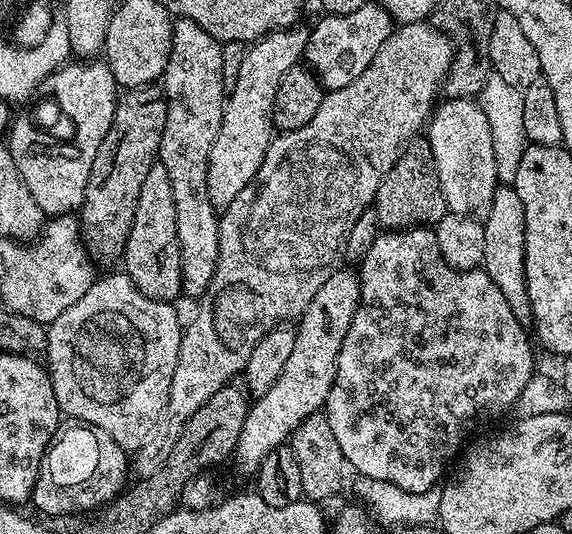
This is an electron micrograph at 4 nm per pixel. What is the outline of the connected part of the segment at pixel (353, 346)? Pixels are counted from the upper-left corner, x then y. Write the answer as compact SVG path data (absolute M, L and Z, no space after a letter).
M416 228L380 232L373 240L373 248L369 248L367 255L361 259L360 266L363 267L358 267L357 270L359 307L353 316L353 324L349 324L349 332L345 332L345 340L337 356L337 372L333 380L333 388L329 392L325 407L329 428L333 432L333 440L337 440L341 448L344 463L350 469L352 466L357 472L356 475L386 482L388 486L396 486L398 490L404 490L410 494L424 494L440 485L444 477L443 469L447 465L448 467L452 465L451 457L455 453L458 455L464 449L465 443L472 437L470 434L474 430L481 429L486 422L501 417L506 410L510 411L514 407L521 396L521 391L525 389L525 384L529 384L531 375L537 370L535 354L531 351L532 339L529 337L528 327L519 322L513 308L509 308L509 300L501 296L501 288L497 288L497 284L489 280L489 276L482 268L454 270L449 268L449 264L445 264L445 256L441 256L441 248L437 248L434 229Z

